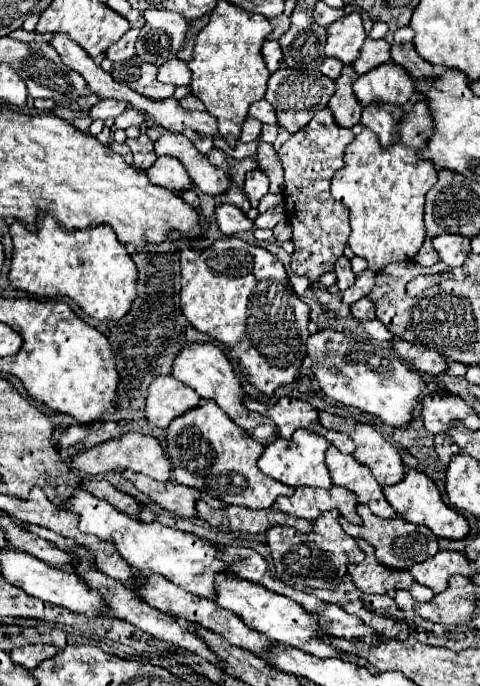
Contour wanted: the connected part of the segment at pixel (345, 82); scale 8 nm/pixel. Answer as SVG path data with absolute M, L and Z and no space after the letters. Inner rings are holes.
M350 66L342 68L340 78L336 80L336 94L330 98L328 108L334 114L336 124L344 126L344 128L352 128L360 122L360 114L362 114L362 106L358 104L354 92L352 92L352 84L354 84L354 76L358 76Z

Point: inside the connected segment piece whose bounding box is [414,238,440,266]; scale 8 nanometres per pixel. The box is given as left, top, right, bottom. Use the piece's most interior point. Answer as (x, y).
(427, 256)

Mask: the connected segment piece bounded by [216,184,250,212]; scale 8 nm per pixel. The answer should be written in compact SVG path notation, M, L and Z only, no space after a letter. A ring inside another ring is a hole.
M230 184L230 186L228 186L228 192L224 192L224 194L220 194L220 196L216 198L216 206L220 206L220 204L234 204L234 206L240 208L242 212L248 212L248 210L250 210L250 202L248 202L246 194L244 194L242 188L236 186L236 184Z

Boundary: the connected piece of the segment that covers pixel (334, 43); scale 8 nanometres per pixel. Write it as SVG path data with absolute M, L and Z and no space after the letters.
M358 12L342 16L334 24L330 24L326 32L328 32L326 56L338 58L344 64L352 64L360 56L360 48L362 42L366 40L366 32Z

